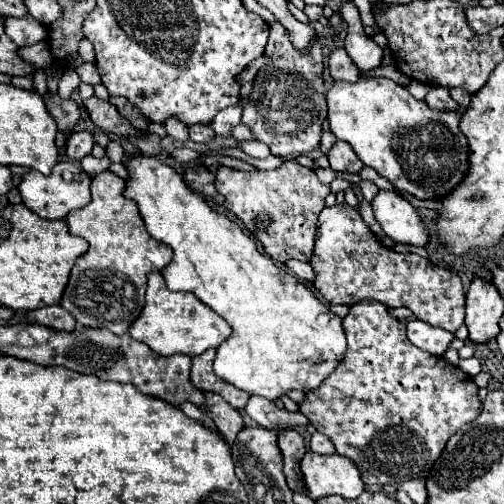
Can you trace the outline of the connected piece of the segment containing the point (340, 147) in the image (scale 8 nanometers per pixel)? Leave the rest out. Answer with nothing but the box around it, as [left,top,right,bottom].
[328,141,362,173]

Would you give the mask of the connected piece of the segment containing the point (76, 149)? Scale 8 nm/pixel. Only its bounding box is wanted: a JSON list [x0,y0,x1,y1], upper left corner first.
[66,131,94,161]

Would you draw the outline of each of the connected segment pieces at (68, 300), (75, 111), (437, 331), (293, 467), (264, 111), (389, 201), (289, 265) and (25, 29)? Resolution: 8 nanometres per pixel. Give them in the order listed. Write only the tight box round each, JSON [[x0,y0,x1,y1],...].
[[62,171,172,335],[44,95,80,129],[406,319,454,355],[278,429,306,493],[238,23,326,159],[372,191,428,247],[284,259,314,283],[4,15,46,47]]

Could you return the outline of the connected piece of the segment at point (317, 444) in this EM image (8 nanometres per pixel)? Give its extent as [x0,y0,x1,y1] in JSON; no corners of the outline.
[310,433,334,453]

